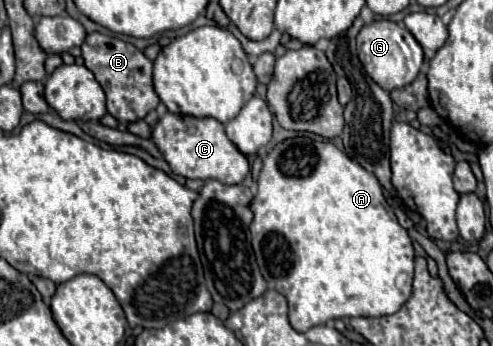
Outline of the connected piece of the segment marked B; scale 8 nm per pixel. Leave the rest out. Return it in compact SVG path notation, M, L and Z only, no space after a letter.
M94 32L94 34L88 34L82 44L82 58L86 68L96 76L98 84L104 88L108 112L116 120L124 124L138 122L148 112L156 110L156 106L160 104L152 86L152 60L148 60L144 52L140 52L134 44L114 36Z

